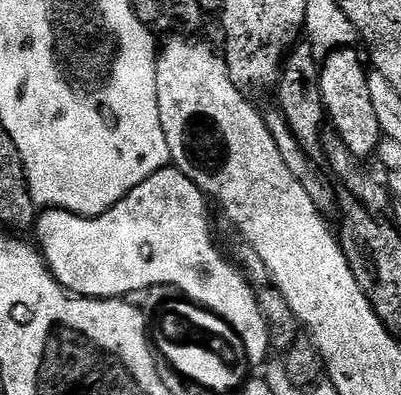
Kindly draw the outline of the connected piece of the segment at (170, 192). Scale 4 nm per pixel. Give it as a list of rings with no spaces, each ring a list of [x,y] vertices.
[[[164,168],[153,172],[149,180],[137,184],[137,188],[130,190],[120,202],[95,218],[83,218],[79,214],[70,214],[68,210],[54,208],[48,208],[44,214],[42,211],[33,227],[33,234],[39,237],[37,246],[43,261],[64,290],[85,298],[119,300],[124,296],[135,296],[131,294],[137,293],[142,286],[176,286],[183,293],[180,295],[225,319],[234,337],[243,341],[240,342],[241,349],[247,353],[248,367],[262,367],[268,361],[267,354],[272,353],[271,332],[261,316],[256,291],[251,291],[244,271],[232,264],[229,258],[227,263],[226,256],[215,247],[211,222],[207,219],[207,205],[208,199],[199,186],[189,180],[189,176],[174,168]]]

